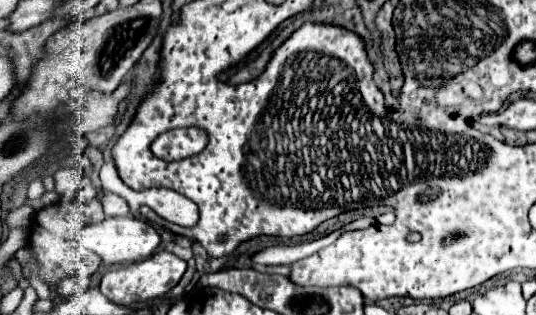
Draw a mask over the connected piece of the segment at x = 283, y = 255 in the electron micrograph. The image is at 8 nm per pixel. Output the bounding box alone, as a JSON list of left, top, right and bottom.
[254,230,344,264]

